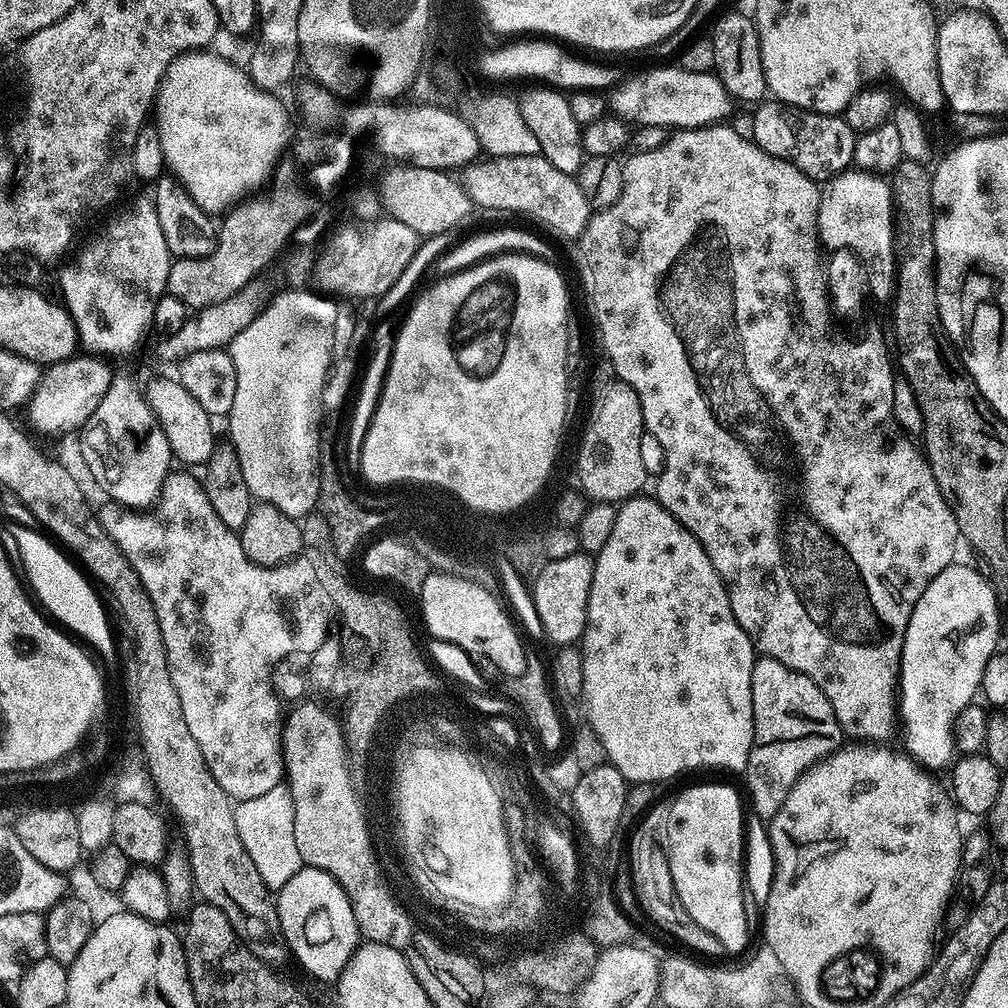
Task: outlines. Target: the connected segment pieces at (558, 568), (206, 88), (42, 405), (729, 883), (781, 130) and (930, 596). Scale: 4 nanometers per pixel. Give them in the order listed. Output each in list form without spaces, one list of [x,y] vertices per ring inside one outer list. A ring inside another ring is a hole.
[[[577,551],[547,561],[536,573],[536,581],[530,584],[530,591],[545,637],[552,639],[556,646],[575,645],[583,637],[584,627],[588,625],[590,582],[594,578],[593,557],[587,552]]]
[[[212,50],[184,52],[174,58],[174,62],[170,62],[156,92],[154,127],[162,144],[167,171],[204,212],[227,213],[233,206],[259,193],[259,188],[263,189],[273,179],[278,165],[289,151],[288,143],[292,140],[292,120],[278,97],[271,91],[259,88],[241,65],[239,68],[215,56]]]
[[[92,354],[73,355],[70,360],[62,360],[51,365],[41,375],[40,384],[32,392],[26,405],[28,420],[32,423],[33,433],[41,432],[44,436],[64,436],[67,432],[75,433],[98,410],[98,402],[110,390],[113,369],[108,369],[109,361]]]
[[[696,784],[693,788],[678,793],[668,816],[666,812],[666,823],[662,828],[662,836],[666,841],[668,865],[670,874],[674,878],[674,890],[678,894],[682,906],[686,906],[686,914],[690,914],[690,918],[694,918],[694,922],[698,922],[698,926],[702,926],[702,930],[714,934],[714,938],[718,938],[718,942],[722,942],[725,953],[742,951],[748,944],[748,908],[744,905],[744,808],[740,805],[739,794],[728,784]]]
[[[768,98],[755,105],[752,116],[752,141],[766,150],[766,154],[798,166],[798,170],[802,170],[802,174],[811,180],[823,182],[839,172],[849,171],[858,133],[850,130],[843,115],[827,116],[821,112],[808,112],[804,108],[794,108],[791,104],[781,104],[775,98]]]
[[[954,562],[950,566],[946,566],[946,570],[942,570],[942,574],[938,574],[938,578],[934,578],[930,582],[930,586],[926,586],[926,590],[922,590],[922,598],[918,598],[918,606],[914,606],[914,614],[910,614],[910,622],[906,626],[906,638],[904,639],[902,654],[900,655],[898,716],[902,721],[902,732],[904,728],[905,746],[903,745],[903,747],[906,749],[907,755],[911,756],[913,760],[919,762],[923,767],[929,770],[937,770],[936,768],[942,767],[944,763],[947,765],[949,761],[953,759],[956,719],[958,718],[958,714],[960,714],[964,708],[969,707],[969,705],[975,701],[972,699],[977,699],[980,691],[980,683],[982,682],[982,670],[986,670],[986,662],[990,662],[990,658],[997,652],[999,644],[996,643],[1000,640],[1001,605],[996,599],[996,592],[992,589],[991,579],[980,574],[971,563],[960,563],[961,562]]]

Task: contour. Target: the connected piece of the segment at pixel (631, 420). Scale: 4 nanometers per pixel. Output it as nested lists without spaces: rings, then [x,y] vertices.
[[[611,384],[597,393],[596,410],[578,467],[578,484],[589,501],[619,505],[645,491],[644,483],[650,480],[642,462],[641,447],[645,435],[642,412],[637,408],[636,397],[628,388]]]

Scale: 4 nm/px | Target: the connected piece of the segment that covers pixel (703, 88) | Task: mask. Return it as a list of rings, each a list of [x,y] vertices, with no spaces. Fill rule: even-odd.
[[[679,66],[673,68],[652,68],[649,72],[640,72],[637,76],[630,75],[622,79],[611,89],[610,108],[619,119],[632,126],[662,126],[669,130],[682,128],[704,128],[707,124],[721,123],[733,111],[734,101],[722,82],[712,72],[691,72]]]

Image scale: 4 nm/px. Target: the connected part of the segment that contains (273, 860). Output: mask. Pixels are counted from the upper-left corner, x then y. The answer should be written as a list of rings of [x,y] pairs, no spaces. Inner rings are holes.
[[[281,782],[259,798],[239,801],[234,807],[234,822],[246,854],[250,854],[258,874],[262,874],[262,882],[270,890],[286,886],[302,866],[298,845],[294,842],[294,798],[287,783]]]

